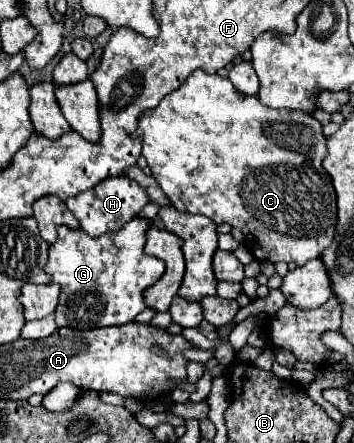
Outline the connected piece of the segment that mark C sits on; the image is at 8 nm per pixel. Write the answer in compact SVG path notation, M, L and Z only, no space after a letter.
M196 70L186 78L186 82L178 90L174 90L166 98L162 98L162 102L156 108L144 110L140 114L134 136L142 138L142 156L146 158L146 162L152 170L152 176L160 184L162 192L166 194L166 198L170 198L170 204L180 212L204 214L214 224L230 224L232 228L242 230L242 234L246 238L246 248L252 252L252 256L256 260L260 260L260 262L266 260L272 264L294 262L294 264L302 266L308 260L320 258L320 254L332 244L334 228L336 228L336 220L338 220L336 218L336 192L334 192L330 174L322 166L322 160L326 156L326 138L322 134L322 124L318 120L314 120L312 116L296 112L296 110L272 110L268 106L262 106L262 102L256 96L238 94L228 78L220 78L218 74L210 76L204 70Z

